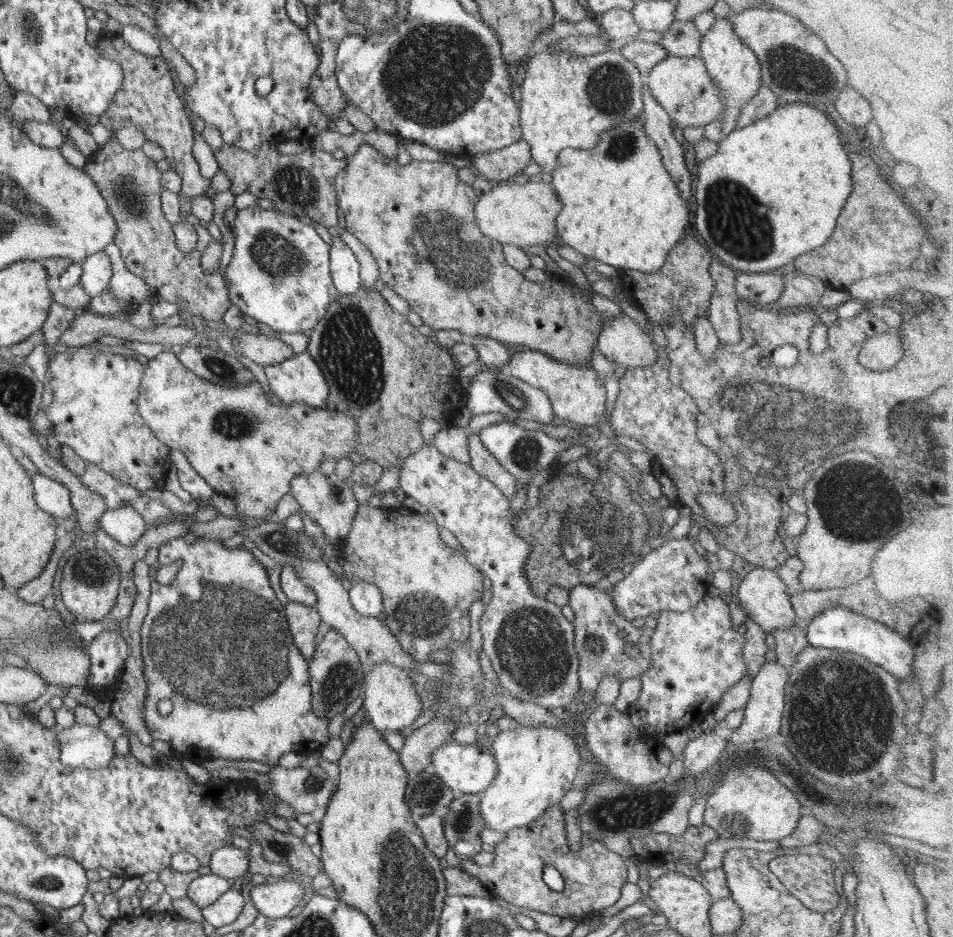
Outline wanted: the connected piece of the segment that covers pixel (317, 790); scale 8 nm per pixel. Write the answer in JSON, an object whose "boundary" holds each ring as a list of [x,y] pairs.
{"boundary":[[[276,764],[268,776],[271,792],[296,810],[296,814],[310,814],[316,808],[326,808],[338,782],[338,779],[332,781],[319,766],[288,769]]]}

